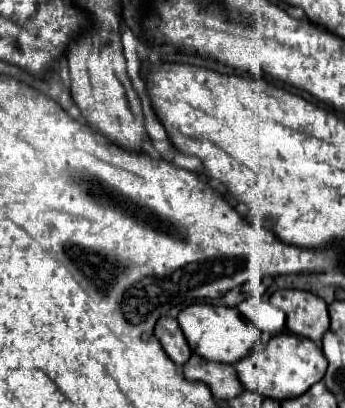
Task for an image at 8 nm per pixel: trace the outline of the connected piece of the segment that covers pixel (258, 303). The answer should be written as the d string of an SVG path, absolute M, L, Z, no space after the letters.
M247 297L243 303L237 305L237 311L249 319L261 333L277 335L285 329L285 313L275 309L267 299Z

